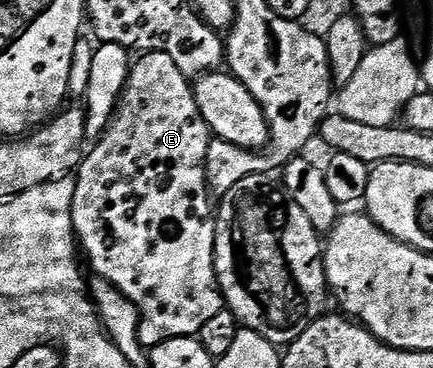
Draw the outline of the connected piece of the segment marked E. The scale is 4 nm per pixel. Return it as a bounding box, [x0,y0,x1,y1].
[72,51,225,347]

